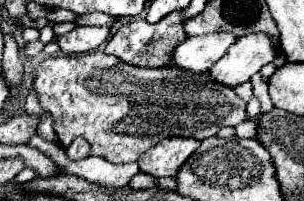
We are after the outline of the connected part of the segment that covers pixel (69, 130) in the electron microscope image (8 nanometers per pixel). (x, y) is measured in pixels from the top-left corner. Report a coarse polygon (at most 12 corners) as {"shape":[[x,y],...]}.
{"shape":[[102,51],[36,67],[68,147],[110,163],[248,119],[210,73]]}

